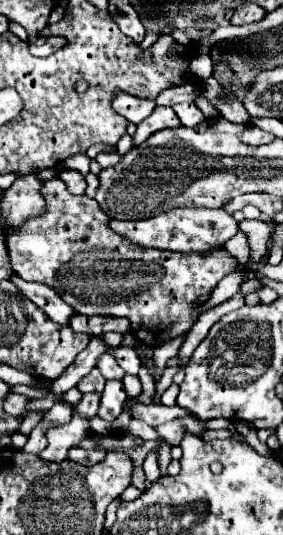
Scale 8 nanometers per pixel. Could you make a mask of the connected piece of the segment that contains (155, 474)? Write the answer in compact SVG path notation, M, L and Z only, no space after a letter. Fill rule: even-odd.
M161 438L160 439L160 447L153 450L152 452L150 452L148 454L148 456L146 457L144 463L143 463L143 470L144 470L144 473L145 473L145 476L146 476L146 479L150 482L153 482L153 481L156 481L159 477L161 477L161 472L159 470L159 467L158 467L158 463L157 463L157 455L158 455L158 451L159 449L161 448L162 445L166 444L166 440Z

